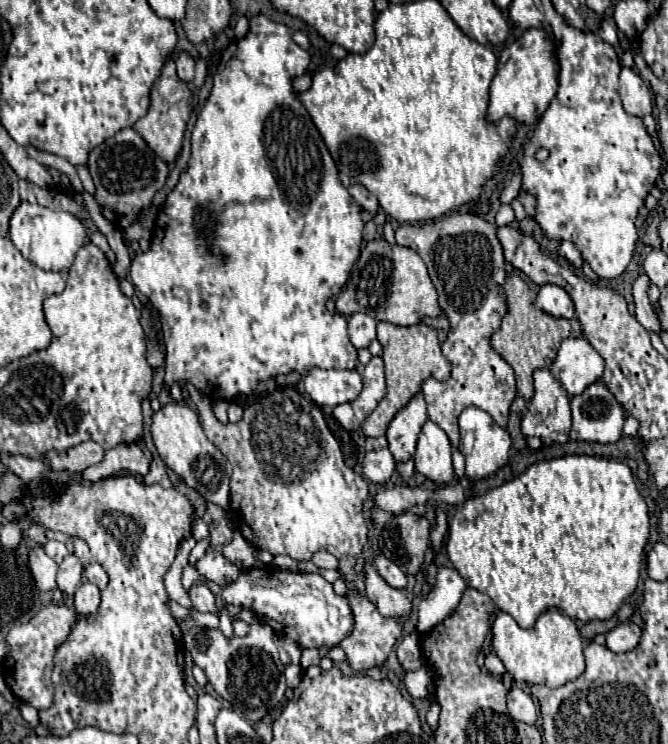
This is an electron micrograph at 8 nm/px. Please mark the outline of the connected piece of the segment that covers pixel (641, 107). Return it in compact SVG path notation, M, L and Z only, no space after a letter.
M624 67L620 73L620 99L630 115L644 117L652 113L652 93L634 69Z

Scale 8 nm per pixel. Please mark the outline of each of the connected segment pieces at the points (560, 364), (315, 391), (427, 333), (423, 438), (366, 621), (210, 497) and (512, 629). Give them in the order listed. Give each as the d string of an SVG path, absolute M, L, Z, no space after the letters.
M584 337L564 339L550 371L556 381L566 389L566 393L570 397L576 397L588 385L596 383L602 377L604 361Z
M312 369L304 377L308 397L320 407L336 407L354 401L362 391L362 377L358 371L340 369Z
M378 323L378 341L384 347L384 363L386 363L386 385L388 385L388 395L384 401L374 409L374 413L364 421L362 429L366 437L380 437L386 433L390 421L394 415L404 409L404 405L420 393L422 381L428 377L434 377L438 381L450 379L450 363L440 351L438 335L434 327L428 327L424 323L410 325L410 327L396 327L392 323Z
M426 421L420 431L414 463L416 463L416 471L426 475L436 485L450 483L454 479L450 439L432 421Z
M348 595L348 601L350 601L352 615L354 615L354 631L340 643L340 647L346 653L346 661L350 663L350 667L354 671L366 671L366 669L384 665L396 639L402 635L404 619L396 621L390 617L382 617L378 613L376 605L372 601L368 601L368 597L364 597L364 595Z
M168 403L158 413L154 413L152 437L154 437L154 445L156 445L162 461L166 463L166 467L170 467L176 475L180 475L180 479L188 487L196 489L206 501L210 501L222 509L228 509L230 463L222 455L222 451L206 439L202 427L200 427L198 415L188 405Z
M544 611L534 627L522 629L508 613L498 613L492 623L492 647L502 659L506 671L518 683L542 683L546 687L560 687L574 681L584 671L582 639L570 617L560 611Z

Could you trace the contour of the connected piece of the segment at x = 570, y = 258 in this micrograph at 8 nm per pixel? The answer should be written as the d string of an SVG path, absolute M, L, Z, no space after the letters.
M563 241L558 249L558 254L564 257L570 265L582 268L583 259L581 253L571 241Z

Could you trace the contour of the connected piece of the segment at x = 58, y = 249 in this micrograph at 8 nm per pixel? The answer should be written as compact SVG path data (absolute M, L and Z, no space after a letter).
M22 201L20 207L14 211L14 215L10 219L8 237L18 247L18 251L28 261L38 265L40 269L62 273L62 271L70 269L78 249L84 245L86 231L82 227L82 223L66 211L52 211L52 209L46 209L46 207L40 207L40 205L30 205L30 203Z

